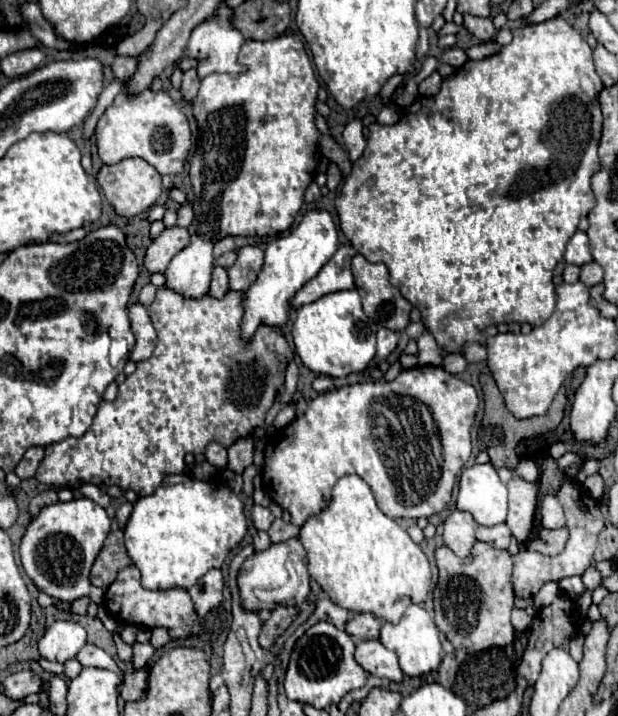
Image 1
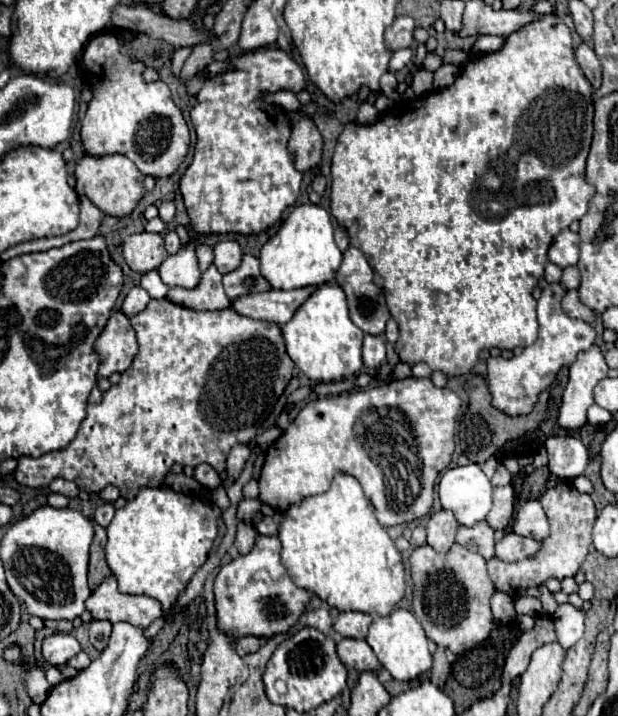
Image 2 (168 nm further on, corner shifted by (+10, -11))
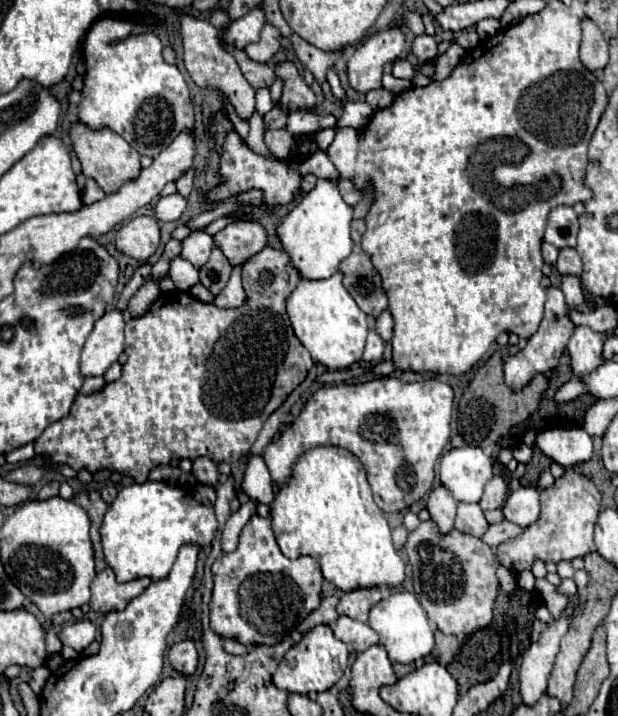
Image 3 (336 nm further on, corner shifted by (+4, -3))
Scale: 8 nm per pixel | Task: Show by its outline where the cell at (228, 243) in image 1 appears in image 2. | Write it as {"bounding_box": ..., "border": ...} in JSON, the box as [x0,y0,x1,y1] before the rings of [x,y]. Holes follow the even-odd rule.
{"bounding_box":[197,245,213,271],"border":[[[197,245],[197,261],[199,269],[207,271],[207,267],[213,263],[213,249],[209,245]]]}

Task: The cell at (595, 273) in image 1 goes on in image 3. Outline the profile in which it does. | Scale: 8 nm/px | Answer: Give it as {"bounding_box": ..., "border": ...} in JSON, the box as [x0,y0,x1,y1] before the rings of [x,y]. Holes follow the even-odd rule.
{"bounding_box":[555,249,583,277],"border":[[[561,249],[555,267],[557,267],[557,271],[561,275],[575,275],[575,277],[579,277],[583,273],[583,261],[577,255],[575,249]]]}

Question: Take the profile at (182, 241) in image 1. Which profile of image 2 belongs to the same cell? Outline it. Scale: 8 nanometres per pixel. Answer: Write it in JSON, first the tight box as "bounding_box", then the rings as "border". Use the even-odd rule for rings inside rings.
{"bounding_box":[123,233,165,271],"border":[[[135,233],[123,239],[123,257],[133,271],[153,271],[165,259],[165,243],[157,233]]]}

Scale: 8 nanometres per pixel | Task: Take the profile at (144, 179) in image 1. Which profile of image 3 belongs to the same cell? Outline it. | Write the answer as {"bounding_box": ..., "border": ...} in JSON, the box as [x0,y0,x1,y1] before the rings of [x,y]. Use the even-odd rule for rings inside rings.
{"bounding_box":[71,123,141,193],"border":[[[73,123],[71,125],[71,141],[73,141],[73,151],[77,153],[77,159],[81,161],[81,169],[85,177],[91,177],[97,181],[97,185],[107,193],[119,191],[119,187],[131,179],[139,177],[141,163],[139,163],[139,153],[129,147],[129,143],[119,137],[117,133],[109,129],[93,131],[83,123]]]}

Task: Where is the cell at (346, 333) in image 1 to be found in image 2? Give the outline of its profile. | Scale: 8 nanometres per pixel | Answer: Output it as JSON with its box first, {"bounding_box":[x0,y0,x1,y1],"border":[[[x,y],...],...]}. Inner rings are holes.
{"bounding_box":[281,283,363,383],"border":[[[337,283],[321,285],[315,293],[311,293],[309,299],[295,311],[295,315],[281,325],[281,333],[285,337],[289,357],[309,379],[321,383],[341,381],[363,369],[363,331],[349,319],[345,293]]]}

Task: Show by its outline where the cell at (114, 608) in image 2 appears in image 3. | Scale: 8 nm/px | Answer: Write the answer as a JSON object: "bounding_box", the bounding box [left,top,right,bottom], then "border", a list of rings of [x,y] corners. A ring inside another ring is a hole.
{"bounding_box":[91,567,151,613],"border":[[[111,567],[97,573],[97,577],[91,583],[91,609],[99,613],[111,613],[111,611],[123,611],[129,601],[139,597],[147,587],[151,585],[151,579],[135,579],[129,583],[117,583],[115,573]]]}

